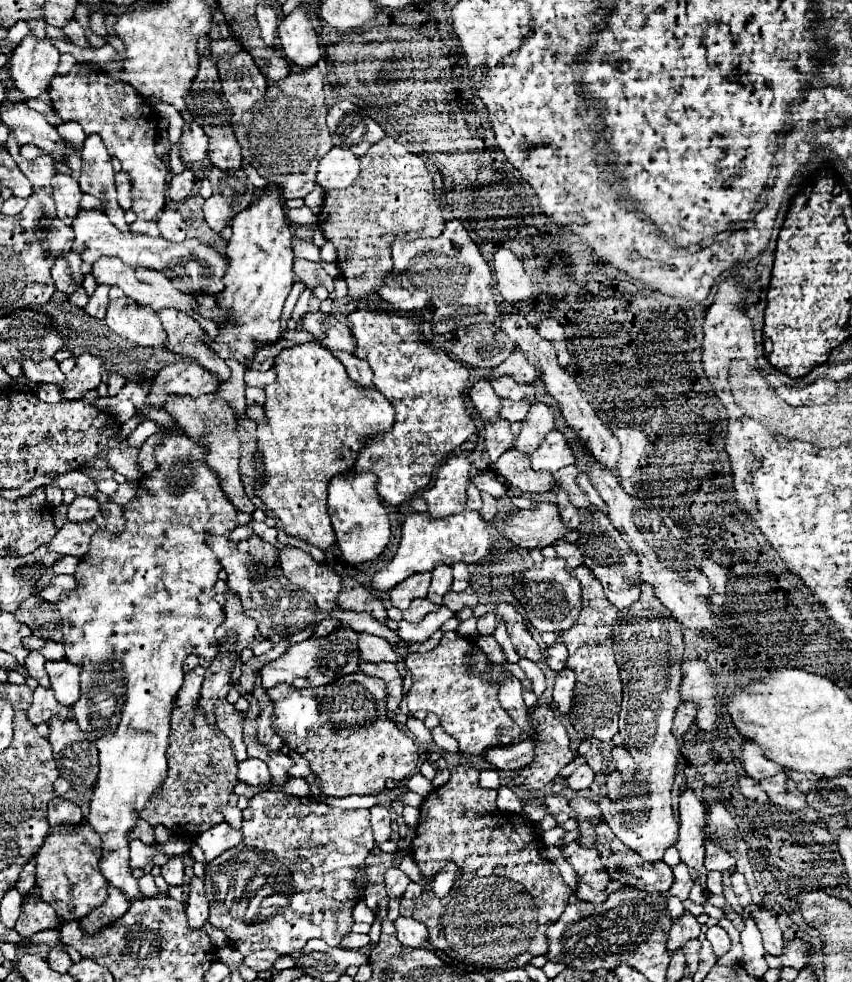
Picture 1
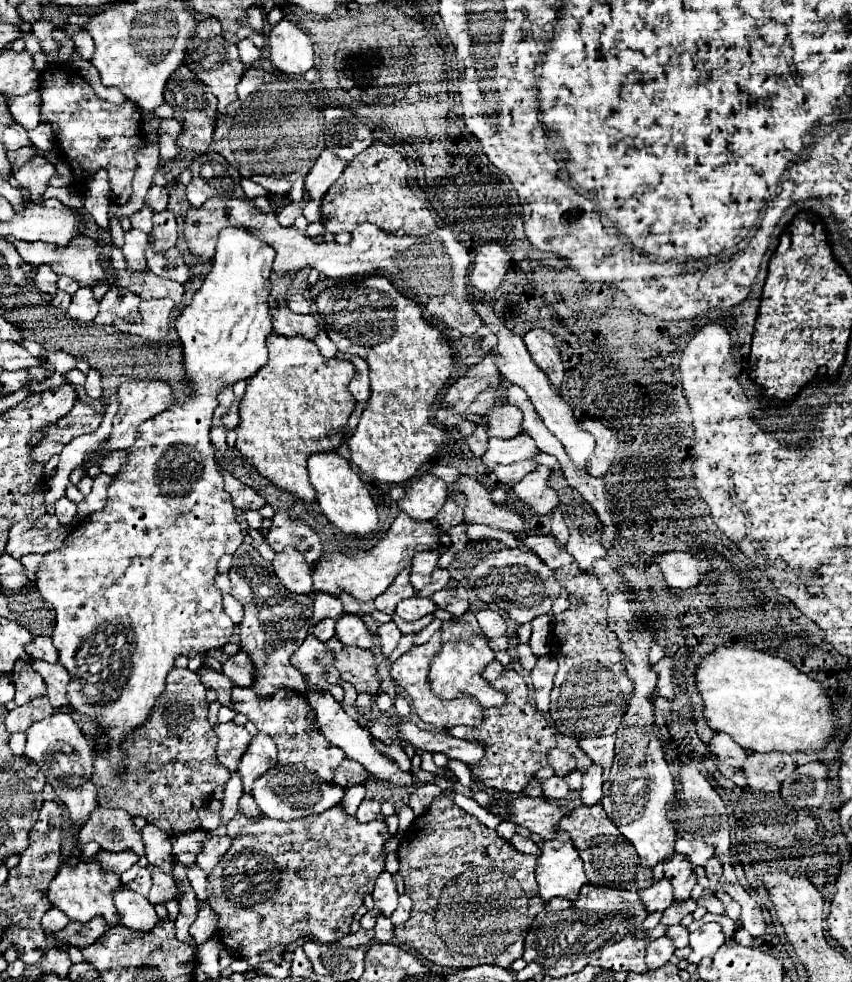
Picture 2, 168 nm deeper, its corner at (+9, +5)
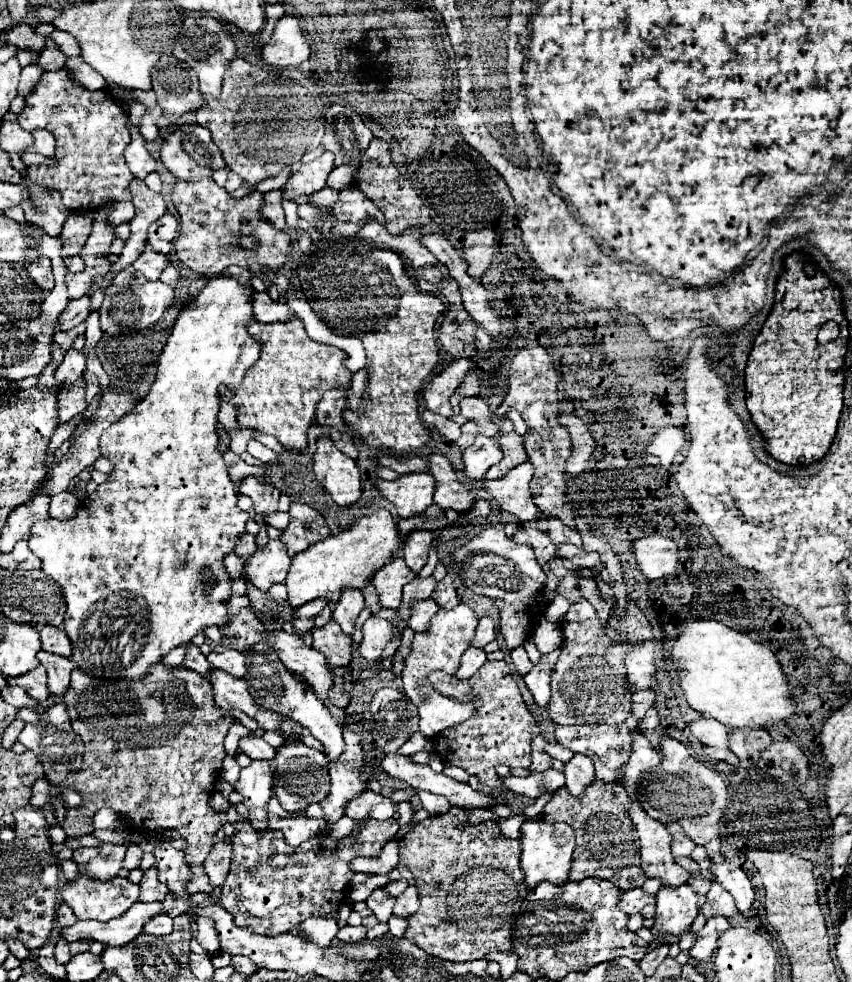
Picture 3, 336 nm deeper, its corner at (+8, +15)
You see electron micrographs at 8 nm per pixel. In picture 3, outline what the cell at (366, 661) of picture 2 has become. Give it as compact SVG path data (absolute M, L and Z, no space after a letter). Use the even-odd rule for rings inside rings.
M329 620L321 628L313 628L311 634L313 634L311 646L325 656L327 668L335 670L339 666L351 664L351 636L343 634L335 620Z

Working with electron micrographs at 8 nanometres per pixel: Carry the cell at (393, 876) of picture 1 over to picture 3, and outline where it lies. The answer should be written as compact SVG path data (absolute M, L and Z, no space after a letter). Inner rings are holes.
M377 888L377 890L369 896L369 900L367 900L369 910L375 914L375 918L377 918L379 922L387 922L387 920L389 920L391 910L393 910L393 904L395 904L395 898L389 896L389 894L385 892L385 888Z

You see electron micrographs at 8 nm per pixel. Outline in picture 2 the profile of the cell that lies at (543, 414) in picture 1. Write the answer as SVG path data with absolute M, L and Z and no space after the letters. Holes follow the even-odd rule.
M498 406L484 418L488 420L488 436L514 438L522 432L522 410L518 410L518 406Z

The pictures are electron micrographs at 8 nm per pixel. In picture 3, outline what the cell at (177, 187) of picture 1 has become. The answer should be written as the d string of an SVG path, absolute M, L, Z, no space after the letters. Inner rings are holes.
M133 180L129 184L129 190L131 190L131 202L135 206L135 216L129 220L131 236L125 240L125 246L119 254L119 260L111 266L111 270L105 276L99 276L93 280L89 294L93 294L97 288L111 286L115 274L121 272L125 266L133 264L137 260L137 256L141 256L145 252L149 226L167 212L167 204L163 200L163 194L149 190L143 180Z

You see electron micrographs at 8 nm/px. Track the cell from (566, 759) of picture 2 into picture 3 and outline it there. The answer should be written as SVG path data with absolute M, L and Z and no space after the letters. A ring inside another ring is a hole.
M533 750L533 762L529 766L529 772L543 772L543 770L547 770L549 762L551 762L551 758L545 752Z

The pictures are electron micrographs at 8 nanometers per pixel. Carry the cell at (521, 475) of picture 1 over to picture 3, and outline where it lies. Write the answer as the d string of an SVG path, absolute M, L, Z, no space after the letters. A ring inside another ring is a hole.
M509 432L509 434L497 434L499 438L499 446L503 448L503 460L499 464L495 464L489 472L487 472L487 480L495 480L505 476L511 468L515 468L517 464L525 462L525 448L523 448L523 438L517 432Z

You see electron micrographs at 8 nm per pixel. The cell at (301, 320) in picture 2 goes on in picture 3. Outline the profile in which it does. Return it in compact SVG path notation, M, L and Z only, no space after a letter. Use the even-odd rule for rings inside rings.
M255 292L253 296L253 312L259 322L285 322L293 316L291 308L281 302L273 302L267 292Z

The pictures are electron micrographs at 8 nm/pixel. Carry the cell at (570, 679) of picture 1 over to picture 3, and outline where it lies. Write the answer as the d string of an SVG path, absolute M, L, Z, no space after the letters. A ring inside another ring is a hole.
M558 649L551 652L551 654L547 654L547 656L543 656L541 662L535 664L531 668L531 672L525 676L525 684L531 690L537 706L541 706L541 708L549 704L549 698L551 698L551 686L549 686L551 684L551 672L553 672L553 664L557 662L560 653L561 650Z

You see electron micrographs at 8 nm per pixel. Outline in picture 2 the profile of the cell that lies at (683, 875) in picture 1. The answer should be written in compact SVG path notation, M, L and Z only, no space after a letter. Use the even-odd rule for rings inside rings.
M660 878L652 886L642 890L640 898L642 902L646 902L648 912L656 912L656 910L666 910L674 902L674 892L668 878Z

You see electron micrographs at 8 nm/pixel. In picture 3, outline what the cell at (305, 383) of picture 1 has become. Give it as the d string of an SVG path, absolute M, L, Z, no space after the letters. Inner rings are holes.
M297 316L273 324L253 320L247 324L247 330L263 344L263 352L247 370L239 388L235 388L235 392L223 388L221 396L237 406L239 424L273 434L287 448L303 450L307 446L307 430L313 424L317 402L323 392L351 384L351 372L343 366L347 354L339 348L313 342Z

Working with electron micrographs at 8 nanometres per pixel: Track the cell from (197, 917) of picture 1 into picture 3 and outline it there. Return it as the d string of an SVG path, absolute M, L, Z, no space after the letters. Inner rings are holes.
M197 918L197 942L203 946L205 952L217 952L219 950L219 938L215 932L215 924L209 918Z

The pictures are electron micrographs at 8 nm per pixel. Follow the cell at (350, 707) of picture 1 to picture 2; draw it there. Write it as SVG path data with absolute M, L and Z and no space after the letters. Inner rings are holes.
M234 688L232 690L234 712L248 716L248 720L264 734L270 734L278 746L278 764L296 764L302 762L310 772L318 774L324 782L334 784L334 774L338 764L346 758L342 750L322 738L322 730L314 726L314 710L306 702L306 694L294 694L294 690L276 690L270 698L258 698L252 688Z

